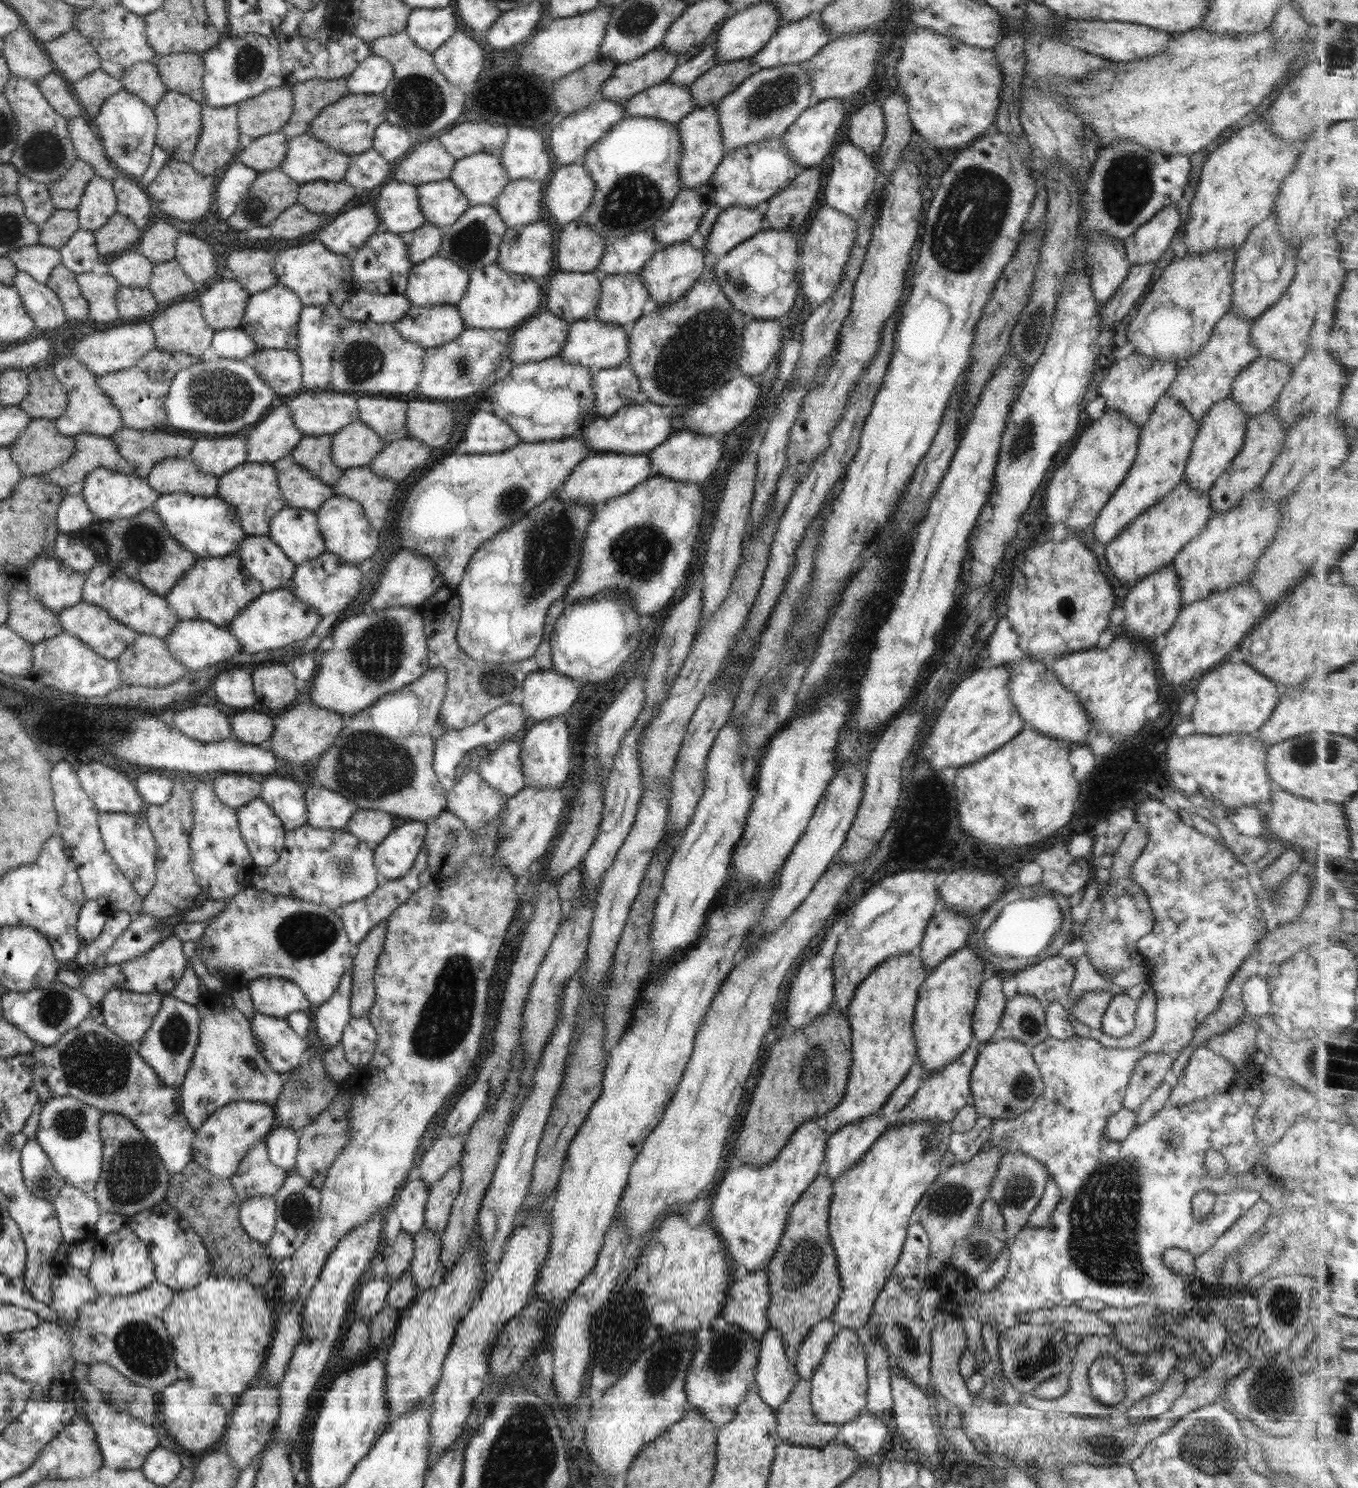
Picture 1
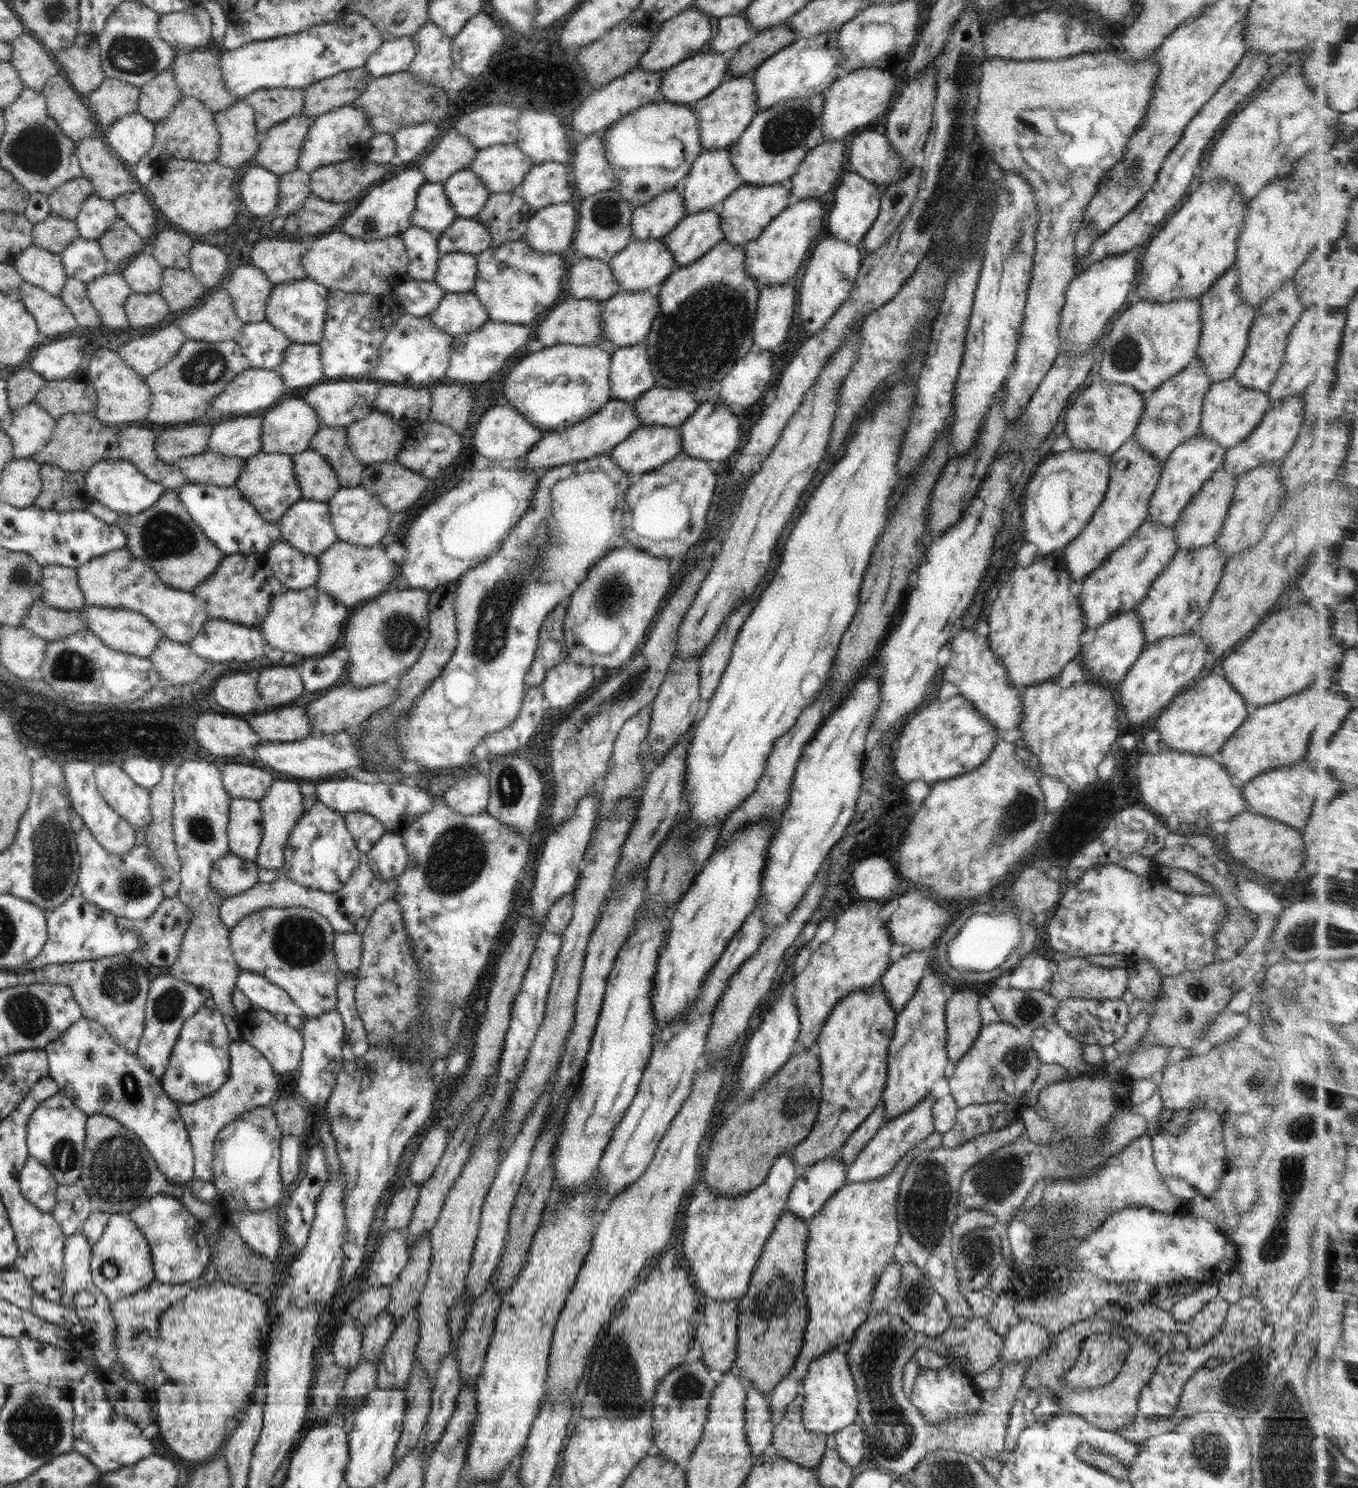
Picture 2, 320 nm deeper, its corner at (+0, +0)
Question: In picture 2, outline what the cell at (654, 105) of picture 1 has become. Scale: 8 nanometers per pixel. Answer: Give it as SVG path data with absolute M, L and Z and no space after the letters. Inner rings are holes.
M709 50L685 58L662 72L660 90L664 100L692 106L721 85L729 61L722 53Z

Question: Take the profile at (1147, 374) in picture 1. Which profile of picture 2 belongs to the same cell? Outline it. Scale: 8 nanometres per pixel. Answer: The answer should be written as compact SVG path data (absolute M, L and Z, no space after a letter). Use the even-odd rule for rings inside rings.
M1096 382L1080 394L1070 410L1065 414L1065 432L1072 442L1071 448L1084 452L1098 451L1102 454L1114 454L1133 436L1138 421L1144 414L1145 396L1129 384L1117 382Z

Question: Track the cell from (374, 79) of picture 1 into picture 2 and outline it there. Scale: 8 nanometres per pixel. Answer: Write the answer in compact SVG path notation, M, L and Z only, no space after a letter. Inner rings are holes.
M413 35L383 41L366 61L366 72L372 78L408 71L410 63L416 56L416 45Z

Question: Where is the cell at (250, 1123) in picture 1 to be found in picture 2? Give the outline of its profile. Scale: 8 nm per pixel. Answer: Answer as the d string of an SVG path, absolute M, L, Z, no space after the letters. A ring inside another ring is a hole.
M236 1039L229 1046L230 1068L226 1082L213 1093L199 1098L191 1103L177 1103L184 1126L192 1143L194 1172L187 1182L191 1193L204 1202L215 1202L217 1190L214 1186L212 1163L214 1160L214 1145L218 1132L223 1126L257 1106L266 1106L276 1100L277 1079L270 1061L244 1039Z

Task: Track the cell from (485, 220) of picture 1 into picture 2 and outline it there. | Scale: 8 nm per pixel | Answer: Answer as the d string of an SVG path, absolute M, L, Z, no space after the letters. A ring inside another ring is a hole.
M517 191L490 193L476 220L489 230L491 246L499 247L522 238L534 213Z

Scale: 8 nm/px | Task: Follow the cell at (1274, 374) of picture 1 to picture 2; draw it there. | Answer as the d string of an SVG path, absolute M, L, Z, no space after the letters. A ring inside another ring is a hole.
M1234 377L1212 383L1203 398L1199 433L1229 449L1247 438L1258 426L1270 406L1267 392L1246 388Z

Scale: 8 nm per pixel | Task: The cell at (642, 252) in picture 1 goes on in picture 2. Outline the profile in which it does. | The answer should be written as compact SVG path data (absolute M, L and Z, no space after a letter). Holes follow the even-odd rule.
M681 186L672 187L632 210L632 240L662 240L686 214L681 191Z

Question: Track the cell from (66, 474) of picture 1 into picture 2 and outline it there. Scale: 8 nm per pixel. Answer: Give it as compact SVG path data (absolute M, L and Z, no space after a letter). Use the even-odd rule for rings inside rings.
M126 424L120 427L117 435L120 459L131 462L152 482L173 491L180 490L188 482L177 464L165 463L157 457L156 431Z

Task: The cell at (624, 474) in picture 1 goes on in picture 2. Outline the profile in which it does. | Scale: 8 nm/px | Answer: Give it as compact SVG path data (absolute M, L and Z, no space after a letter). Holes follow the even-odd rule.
M642 425L611 451L613 461L635 479L682 453L680 429Z

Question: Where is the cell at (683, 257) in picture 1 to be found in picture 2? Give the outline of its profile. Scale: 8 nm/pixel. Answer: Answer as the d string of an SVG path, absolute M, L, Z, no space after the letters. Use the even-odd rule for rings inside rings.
M708 209L685 214L662 241L673 254L676 266L690 266L724 238L719 215Z

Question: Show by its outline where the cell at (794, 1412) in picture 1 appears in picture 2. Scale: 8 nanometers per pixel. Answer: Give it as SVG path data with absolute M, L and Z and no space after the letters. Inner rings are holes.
M800 1393L786 1406L782 1420L775 1425L772 1443L776 1455L804 1468L814 1469L819 1466L830 1440L827 1434L805 1429L801 1417L802 1405Z

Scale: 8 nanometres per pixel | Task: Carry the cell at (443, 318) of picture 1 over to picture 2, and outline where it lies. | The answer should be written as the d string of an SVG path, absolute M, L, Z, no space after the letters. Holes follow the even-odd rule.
M445 292L440 305L430 313L430 318L438 330L454 338L480 329L489 316L473 292Z

